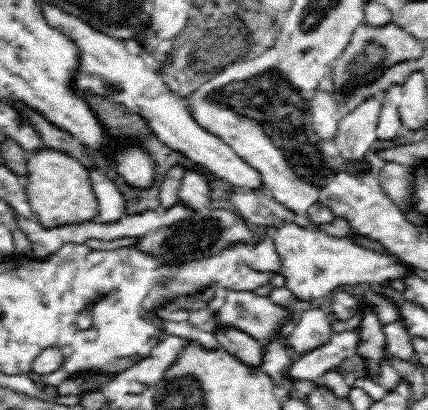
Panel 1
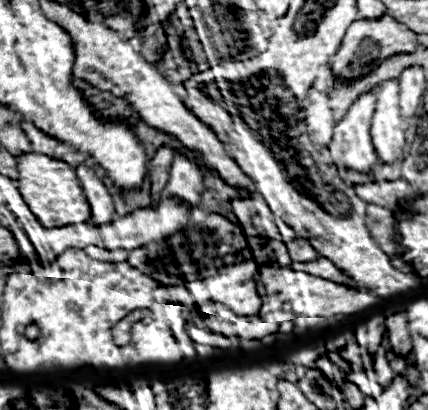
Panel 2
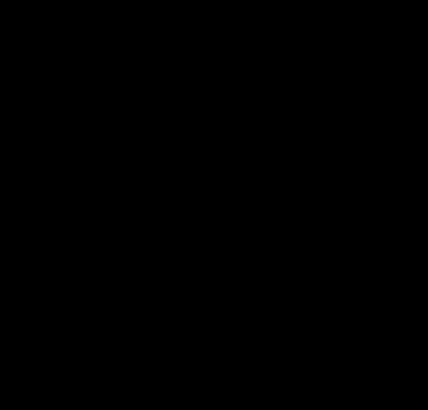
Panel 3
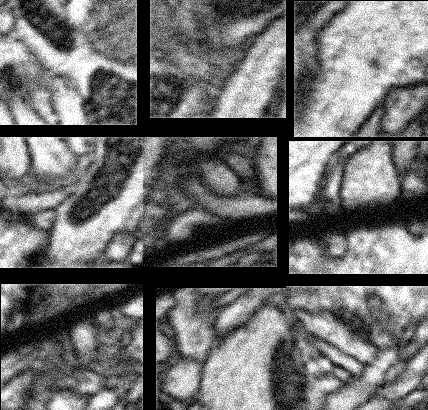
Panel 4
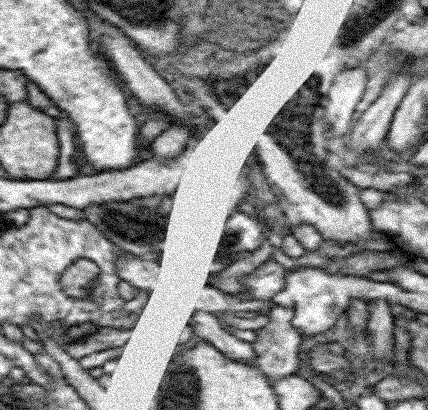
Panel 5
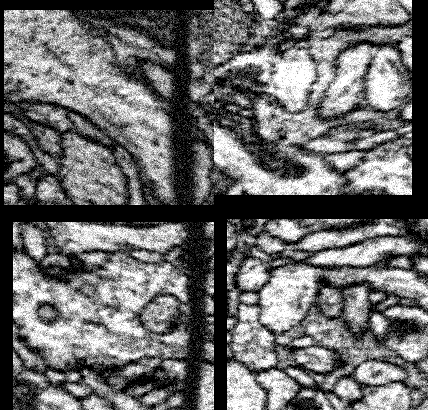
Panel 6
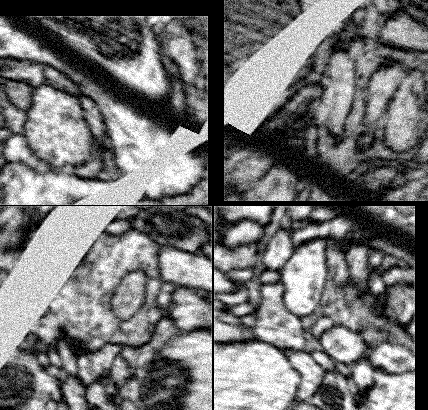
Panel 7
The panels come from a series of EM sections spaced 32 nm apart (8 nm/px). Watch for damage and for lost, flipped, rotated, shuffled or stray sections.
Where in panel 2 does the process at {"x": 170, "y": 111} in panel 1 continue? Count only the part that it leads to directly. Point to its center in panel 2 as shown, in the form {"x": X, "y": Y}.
{"x": 99, "y": 57}

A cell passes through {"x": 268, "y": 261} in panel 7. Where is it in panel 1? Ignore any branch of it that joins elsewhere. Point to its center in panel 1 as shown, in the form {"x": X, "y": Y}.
{"x": 39, "y": 302}

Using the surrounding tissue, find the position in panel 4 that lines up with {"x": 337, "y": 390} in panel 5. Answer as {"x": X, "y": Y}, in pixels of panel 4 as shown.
{"x": 136, "y": 380}

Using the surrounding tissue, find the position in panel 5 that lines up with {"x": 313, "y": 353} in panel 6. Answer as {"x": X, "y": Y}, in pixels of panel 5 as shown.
{"x": 337, "y": 361}

